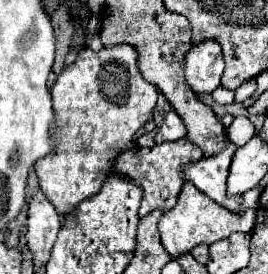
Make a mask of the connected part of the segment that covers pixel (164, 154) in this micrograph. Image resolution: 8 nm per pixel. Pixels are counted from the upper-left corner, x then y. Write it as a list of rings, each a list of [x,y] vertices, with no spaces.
[[[181,138],[177,142],[163,142],[157,144],[153,148],[133,148],[133,150],[125,150],[119,158],[117,158],[117,172],[125,174],[127,178],[131,178],[135,184],[141,186],[143,190],[143,200],[141,200],[141,208],[139,208],[139,216],[147,216],[153,210],[171,210],[177,202],[177,196],[181,192],[181,186],[185,184],[185,180],[181,180],[181,164],[189,164],[189,160],[201,160],[203,152],[199,146],[191,144],[187,138]]]

